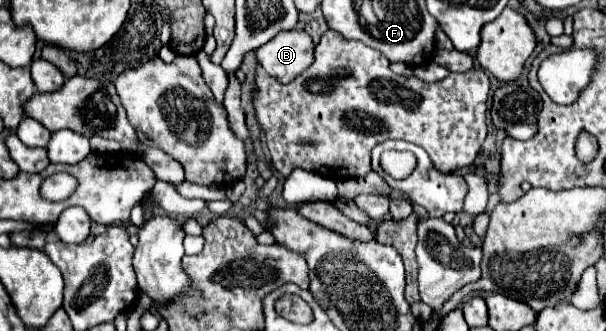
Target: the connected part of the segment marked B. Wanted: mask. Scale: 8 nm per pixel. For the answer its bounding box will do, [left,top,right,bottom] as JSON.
[257,29,315,83]

